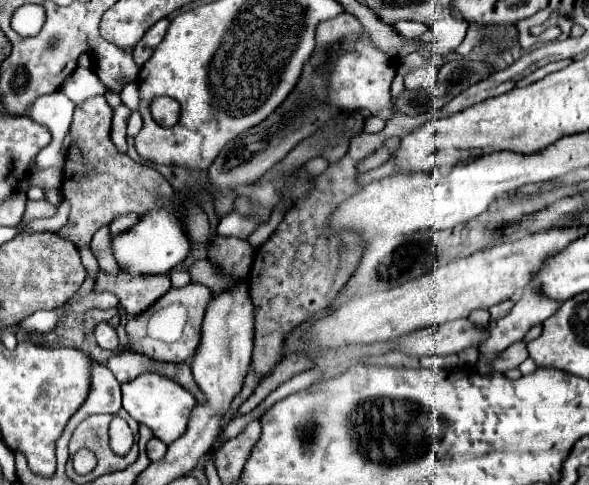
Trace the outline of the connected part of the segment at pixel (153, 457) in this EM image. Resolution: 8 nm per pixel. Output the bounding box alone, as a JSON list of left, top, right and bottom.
[146,437,166,461]

